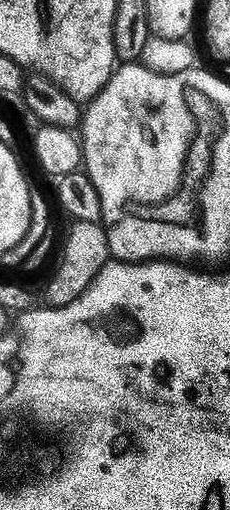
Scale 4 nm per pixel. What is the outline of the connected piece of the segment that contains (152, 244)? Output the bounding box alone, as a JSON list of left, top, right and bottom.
[80,63,204,263]

